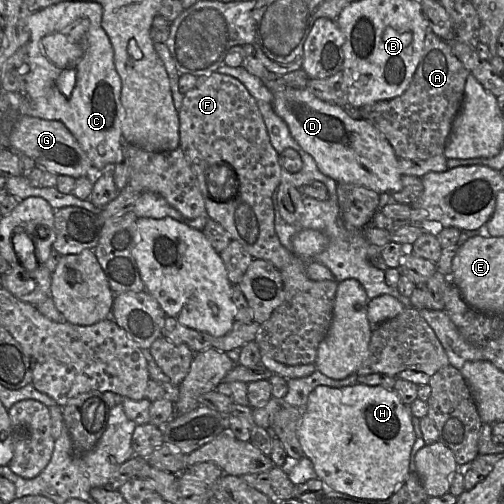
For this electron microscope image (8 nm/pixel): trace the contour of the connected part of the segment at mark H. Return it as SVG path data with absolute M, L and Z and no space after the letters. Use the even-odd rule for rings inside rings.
M359 383L345 387L320 385L308 396L297 435L318 479L340 493L384 500L396 492L410 473L410 455L416 440L411 418L409 406L402 403L393 389Z

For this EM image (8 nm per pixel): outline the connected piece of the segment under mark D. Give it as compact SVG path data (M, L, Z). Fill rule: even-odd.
M255 56L245 57L242 66L257 76L273 93L273 109L287 124L295 141L310 154L319 170L337 183L357 184L381 193L403 189L399 158L385 136L369 121L350 117L342 107L323 101L306 89L280 83Z

